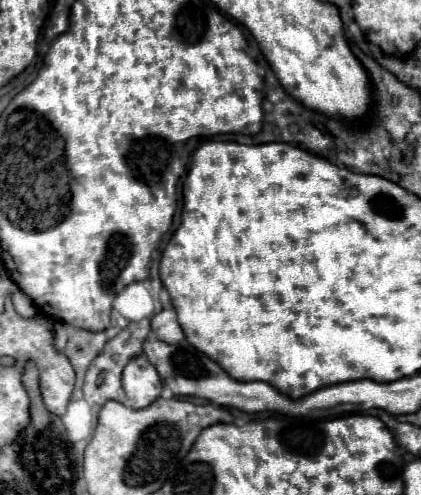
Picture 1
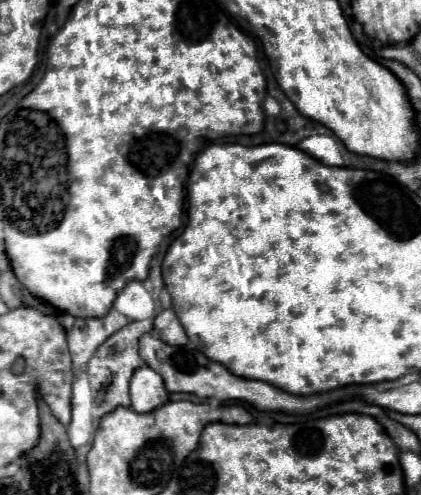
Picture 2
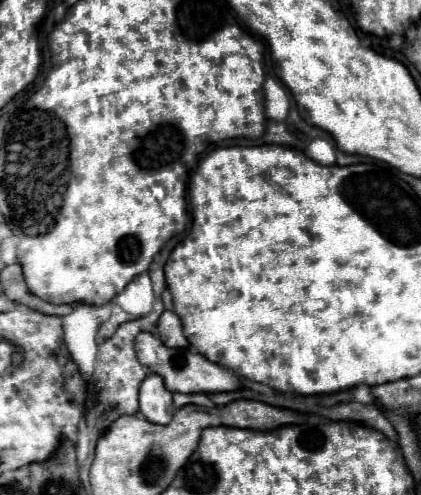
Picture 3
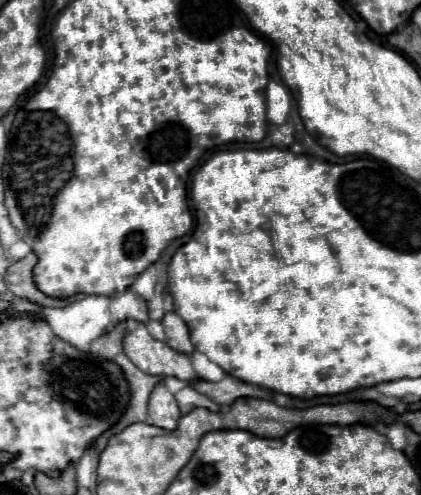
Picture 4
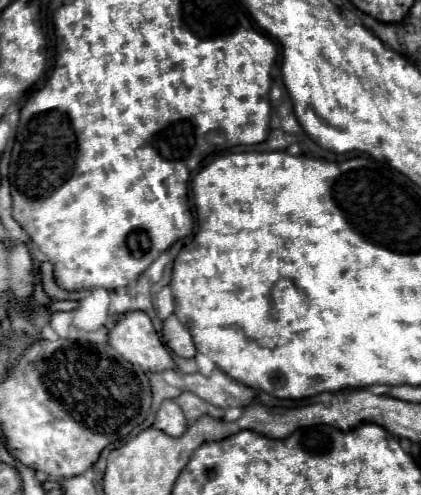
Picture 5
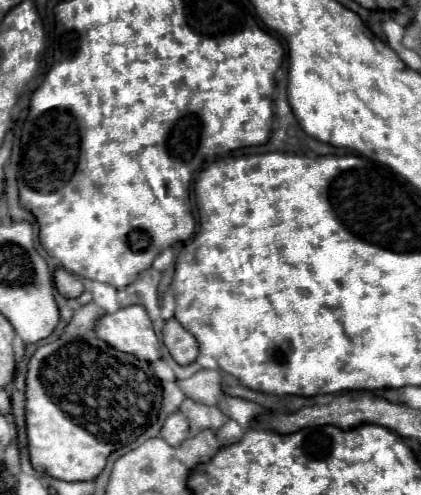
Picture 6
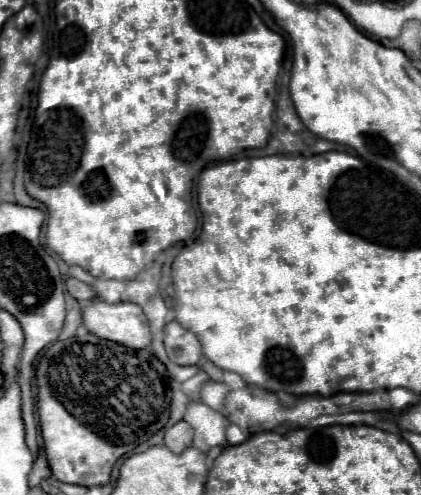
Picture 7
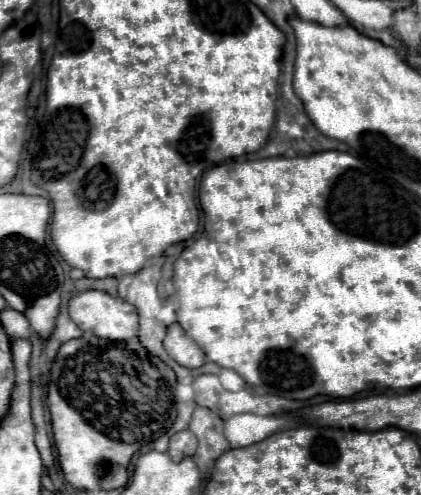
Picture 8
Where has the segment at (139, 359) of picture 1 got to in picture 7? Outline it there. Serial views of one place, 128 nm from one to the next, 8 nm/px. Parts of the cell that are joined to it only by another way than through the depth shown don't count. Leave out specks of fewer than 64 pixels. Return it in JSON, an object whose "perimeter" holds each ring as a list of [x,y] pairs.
{"perimeter":[[[184,420],[178,422],[178,424],[174,424],[172,428],[166,430],[164,444],[166,444],[166,448],[170,448],[174,454],[184,452],[186,448],[192,446],[192,426],[186,424]]]}

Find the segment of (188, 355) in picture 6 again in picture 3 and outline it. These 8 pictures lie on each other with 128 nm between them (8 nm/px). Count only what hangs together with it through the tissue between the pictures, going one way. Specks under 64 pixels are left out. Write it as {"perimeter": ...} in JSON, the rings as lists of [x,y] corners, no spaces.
{"perimeter":[[[164,312],[158,320],[158,330],[160,330],[160,340],[168,348],[188,348],[188,340],[182,332],[182,322],[174,312]]]}

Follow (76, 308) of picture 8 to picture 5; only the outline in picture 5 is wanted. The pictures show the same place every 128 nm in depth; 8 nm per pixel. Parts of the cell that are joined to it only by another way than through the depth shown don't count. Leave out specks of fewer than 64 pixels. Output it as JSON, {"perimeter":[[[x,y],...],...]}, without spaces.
{"perimeter":[[[134,310],[122,314],[108,332],[108,344],[126,362],[142,370],[166,370],[174,366],[146,312]]]}

